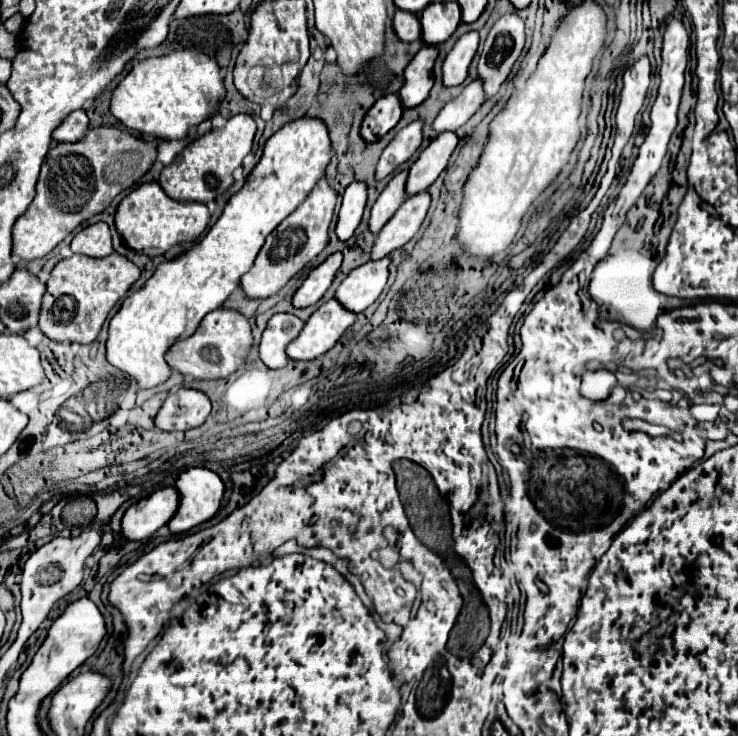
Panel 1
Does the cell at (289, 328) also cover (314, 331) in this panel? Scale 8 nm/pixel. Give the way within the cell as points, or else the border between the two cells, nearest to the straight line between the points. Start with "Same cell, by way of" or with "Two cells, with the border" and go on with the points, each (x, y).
Two cells, with the border (290, 359), (287, 354), (287, 346), (299, 336), (306, 322)

